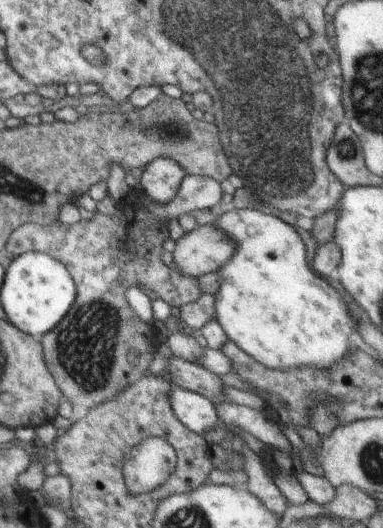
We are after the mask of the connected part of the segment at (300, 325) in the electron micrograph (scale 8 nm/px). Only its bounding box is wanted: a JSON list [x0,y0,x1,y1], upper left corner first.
[212,207,356,372]

